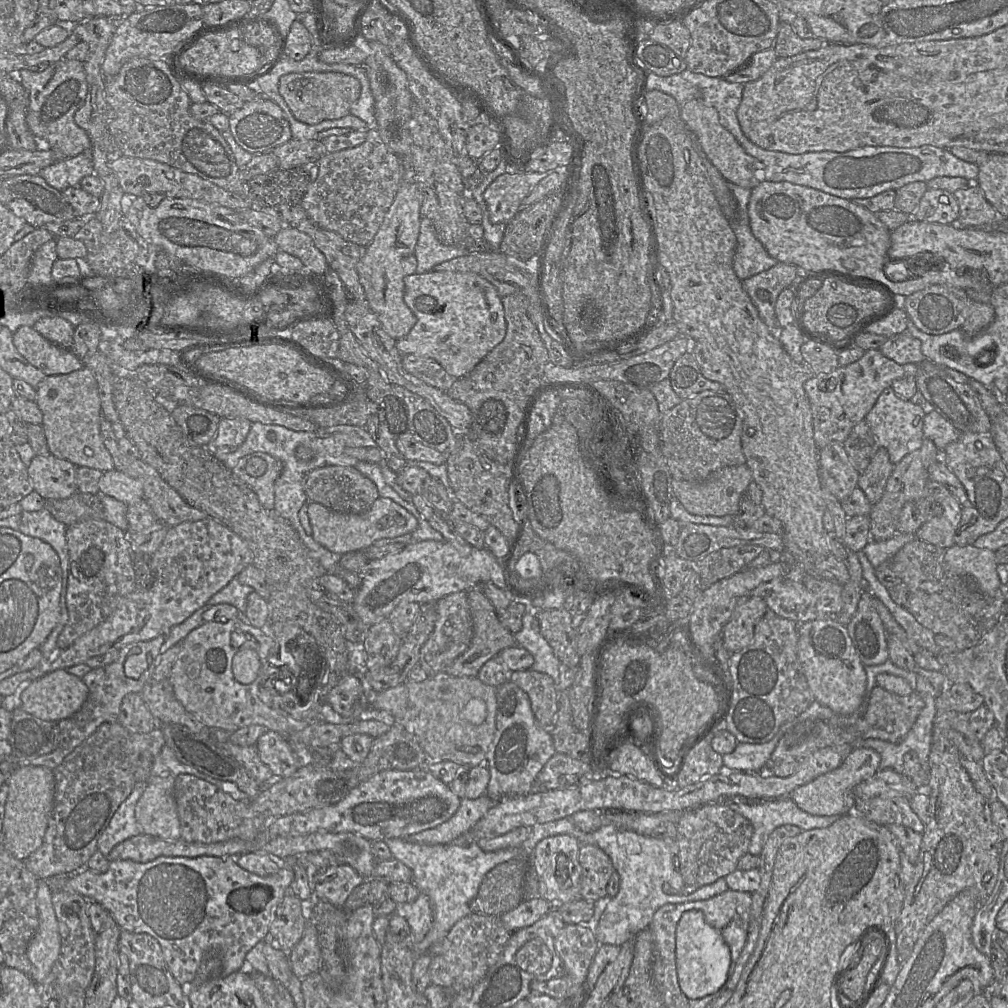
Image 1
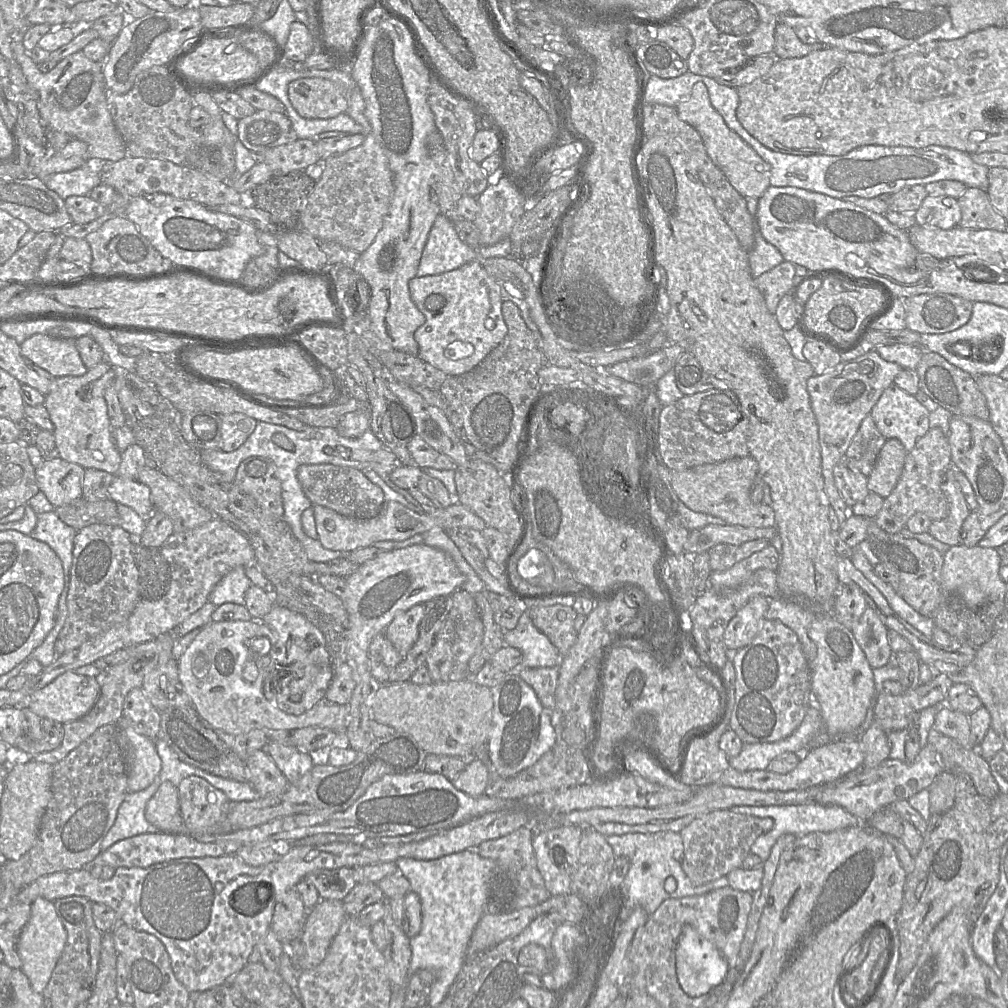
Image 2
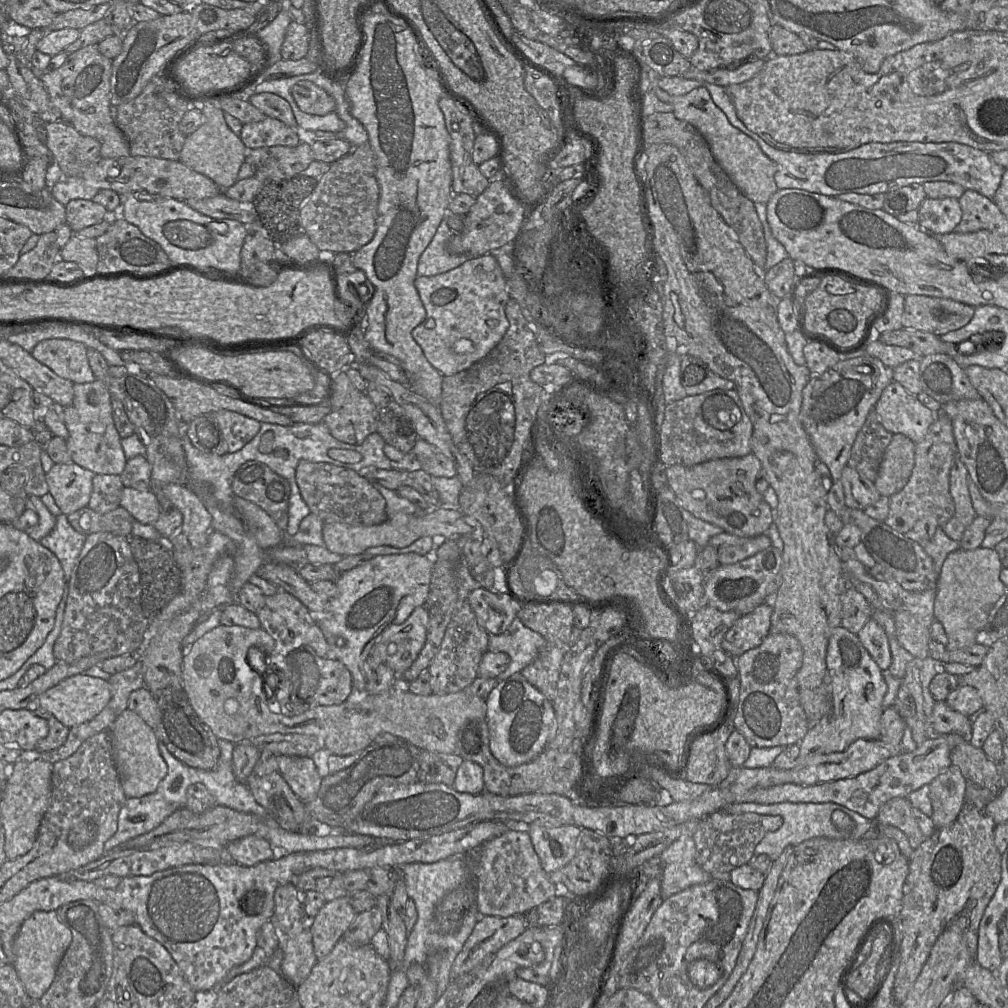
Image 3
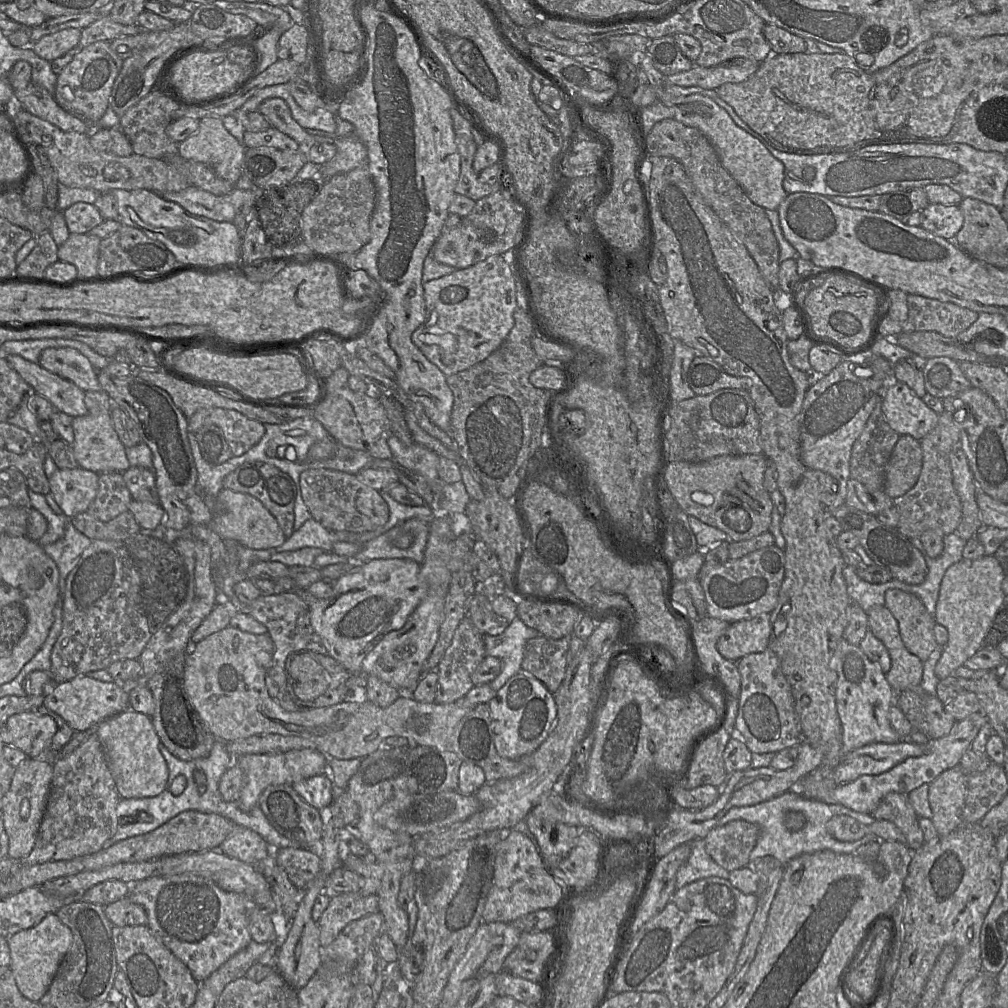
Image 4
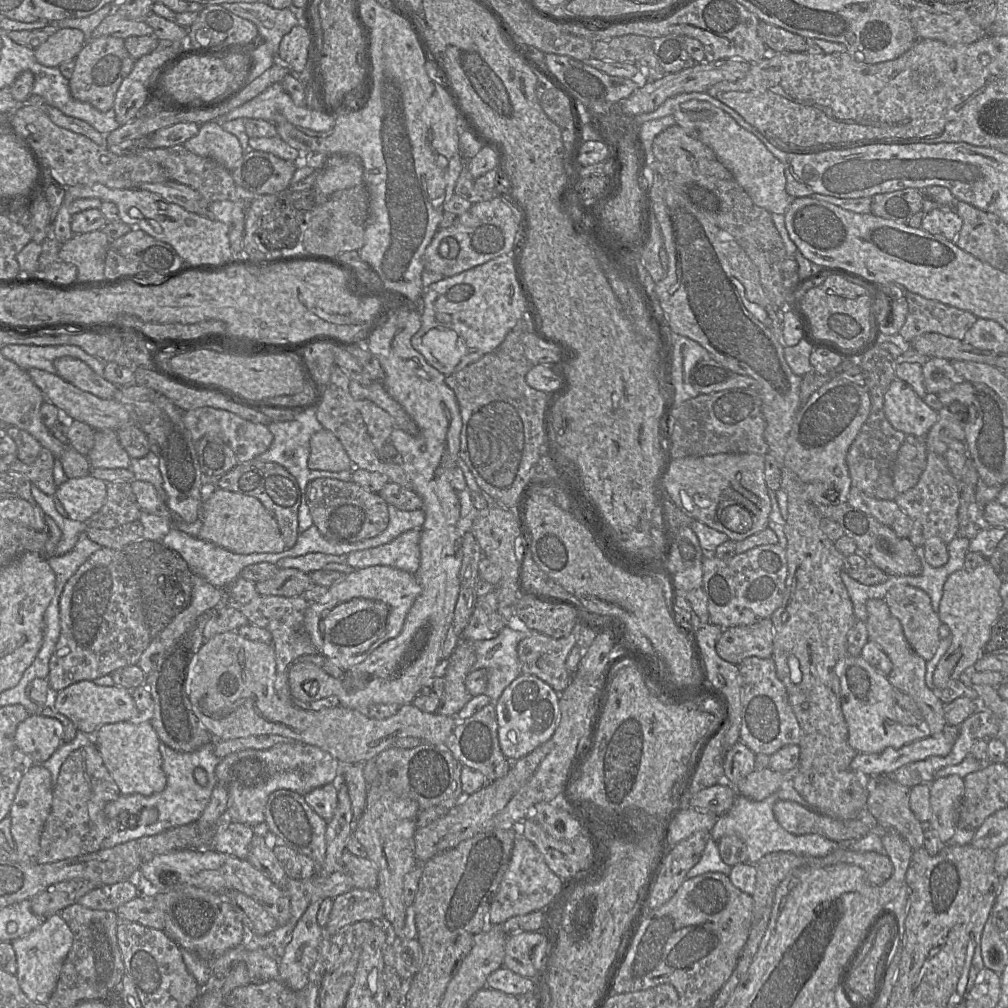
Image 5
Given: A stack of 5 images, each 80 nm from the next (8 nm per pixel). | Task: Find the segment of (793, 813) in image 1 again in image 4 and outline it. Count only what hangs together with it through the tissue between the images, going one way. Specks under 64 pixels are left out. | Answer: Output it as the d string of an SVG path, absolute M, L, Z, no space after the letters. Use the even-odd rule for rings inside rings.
M787 791L780 796L753 806L739 806L731 808L719 821L718 826L723 826L733 820L744 820L757 825L759 837L750 853L750 860L754 861L764 856L773 856L785 865L792 859L802 855L822 850L831 850L839 854L853 854L855 851L872 841L878 840L874 834L868 834L859 840L843 842L833 838L826 829L826 823L835 815L848 815L862 824L869 825L876 820L871 814L862 814L840 804L827 804L814 799L807 799L794 791ZM788 812L801 812L806 818L805 826L791 832L784 824Z

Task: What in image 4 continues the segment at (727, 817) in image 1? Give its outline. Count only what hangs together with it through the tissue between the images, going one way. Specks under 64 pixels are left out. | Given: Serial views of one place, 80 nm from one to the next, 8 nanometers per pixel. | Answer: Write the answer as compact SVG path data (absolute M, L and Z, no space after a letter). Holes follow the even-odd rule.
M733 820L716 826L703 839L707 854L721 867L731 872L750 864L750 853L759 837L757 825Z

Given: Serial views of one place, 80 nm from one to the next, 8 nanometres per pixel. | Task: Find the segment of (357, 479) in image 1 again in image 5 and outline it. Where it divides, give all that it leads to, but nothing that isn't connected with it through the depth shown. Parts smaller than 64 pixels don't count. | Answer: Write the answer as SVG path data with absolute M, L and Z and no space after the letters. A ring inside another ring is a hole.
M317 478L308 483L306 503L314 525L321 535L335 544L351 544L379 535L389 522L388 504L379 495L365 490L353 481Z

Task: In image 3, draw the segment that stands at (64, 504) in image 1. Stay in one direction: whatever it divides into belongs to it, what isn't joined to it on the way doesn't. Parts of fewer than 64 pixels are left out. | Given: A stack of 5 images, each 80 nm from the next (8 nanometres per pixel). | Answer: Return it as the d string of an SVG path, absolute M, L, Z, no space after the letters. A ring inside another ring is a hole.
M87 506L68 514L67 519L77 532L86 536L97 532L109 532L130 537L133 522L136 521L121 506L107 513L98 513Z

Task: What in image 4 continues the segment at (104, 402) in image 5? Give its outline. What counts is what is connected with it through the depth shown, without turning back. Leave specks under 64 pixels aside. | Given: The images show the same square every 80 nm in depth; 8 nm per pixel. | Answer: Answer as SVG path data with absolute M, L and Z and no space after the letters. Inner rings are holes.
M19 355L5 356L9 365L30 385L37 394L49 400L56 410L71 417L88 413L84 402L85 391L73 382L30 362Z

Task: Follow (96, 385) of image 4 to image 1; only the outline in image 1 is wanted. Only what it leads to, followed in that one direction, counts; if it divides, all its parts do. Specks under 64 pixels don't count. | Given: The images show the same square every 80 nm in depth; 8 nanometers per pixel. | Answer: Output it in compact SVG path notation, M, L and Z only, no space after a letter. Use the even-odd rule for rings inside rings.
M21 326L13 333L16 350L46 376L69 374L84 367L76 354L44 338L33 327Z

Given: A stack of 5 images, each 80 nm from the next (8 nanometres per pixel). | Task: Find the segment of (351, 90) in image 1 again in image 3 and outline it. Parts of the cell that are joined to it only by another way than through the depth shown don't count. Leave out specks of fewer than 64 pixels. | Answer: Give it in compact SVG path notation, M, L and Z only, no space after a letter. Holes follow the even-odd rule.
M311 81L296 83L291 94L298 107L305 113L324 116L335 111L334 98Z

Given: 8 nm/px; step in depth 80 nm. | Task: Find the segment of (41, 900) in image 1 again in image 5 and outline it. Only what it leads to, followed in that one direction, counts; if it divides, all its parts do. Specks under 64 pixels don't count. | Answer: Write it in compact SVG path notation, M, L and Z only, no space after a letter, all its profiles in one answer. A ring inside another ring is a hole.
M59 913L47 917L28 934L11 941L16 955L18 984L22 992L33 1002L47 1004L55 990L62 965L72 946L73 934Z

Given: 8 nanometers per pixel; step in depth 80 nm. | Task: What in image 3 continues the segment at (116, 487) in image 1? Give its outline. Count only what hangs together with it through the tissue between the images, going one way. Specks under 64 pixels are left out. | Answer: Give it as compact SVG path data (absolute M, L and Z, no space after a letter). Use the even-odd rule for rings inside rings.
M125 487L120 506L126 509L136 521L153 525L159 518L162 508L153 490L140 491Z

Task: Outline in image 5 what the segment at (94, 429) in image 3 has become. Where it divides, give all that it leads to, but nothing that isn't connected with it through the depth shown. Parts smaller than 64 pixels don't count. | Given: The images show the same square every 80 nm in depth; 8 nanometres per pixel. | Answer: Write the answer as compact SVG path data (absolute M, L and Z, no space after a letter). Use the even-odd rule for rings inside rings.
M95 430L94 445L87 458L91 468L129 468L131 458L121 446L115 430Z

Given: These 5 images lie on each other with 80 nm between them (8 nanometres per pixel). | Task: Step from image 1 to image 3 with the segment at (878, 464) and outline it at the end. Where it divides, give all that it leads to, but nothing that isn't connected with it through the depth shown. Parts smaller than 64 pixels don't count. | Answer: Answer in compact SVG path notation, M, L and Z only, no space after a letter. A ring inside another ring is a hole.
M894 434L885 449L874 486L890 498L907 484L915 464L915 443L903 434Z

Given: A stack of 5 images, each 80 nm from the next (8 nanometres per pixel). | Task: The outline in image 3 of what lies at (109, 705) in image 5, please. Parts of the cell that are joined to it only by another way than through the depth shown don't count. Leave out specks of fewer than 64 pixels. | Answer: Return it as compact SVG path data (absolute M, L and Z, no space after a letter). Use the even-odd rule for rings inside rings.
M76 674L43 692L37 700L37 706L51 713L57 720L69 728L92 720L111 699L108 681L101 678Z

